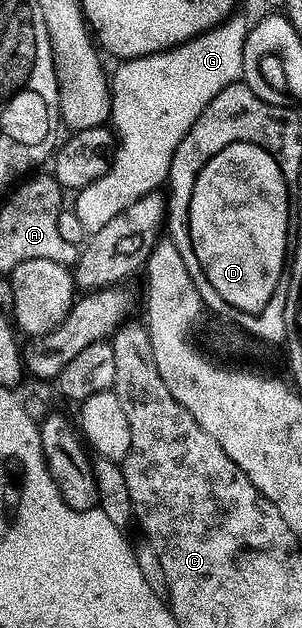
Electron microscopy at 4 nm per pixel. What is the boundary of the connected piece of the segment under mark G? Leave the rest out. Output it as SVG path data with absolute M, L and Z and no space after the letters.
M231 16L216 28L169 49L167 53L121 62L117 66L119 69L112 73L112 125L118 128L122 146L115 157L113 154L112 164L107 168L106 174L77 194L78 205L75 204L72 210L80 217L80 222L84 223L84 231L88 235L104 231L104 227L108 227L108 223L112 223L116 215L128 211L128 207L150 193L161 190L170 180L172 159L180 143L186 138L188 131L192 131L200 115L204 115L208 103L212 103L212 99L216 99L220 91L243 80L244 47L252 25L249 20L246 22L238 16Z

